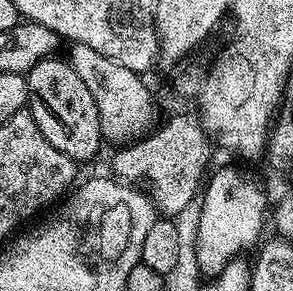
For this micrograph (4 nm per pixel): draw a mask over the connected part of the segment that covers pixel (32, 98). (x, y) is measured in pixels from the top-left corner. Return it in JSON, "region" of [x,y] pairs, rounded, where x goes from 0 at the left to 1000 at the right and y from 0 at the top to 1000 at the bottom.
{"region":[[[181,189],[133,210],[113,237],[99,237],[92,385],[106,388],[116,423],[130,423],[130,450],[171,491],[171,505],[198,505],[212,533],[246,553],[283,560],[300,553],[348,502],[341,467],[341,412],[334,368],[321,354],[321,326],[280,285],[266,244],[232,220],[229,206]]]}

